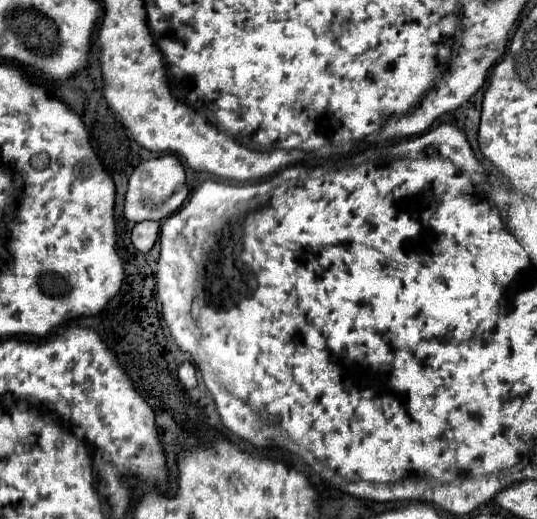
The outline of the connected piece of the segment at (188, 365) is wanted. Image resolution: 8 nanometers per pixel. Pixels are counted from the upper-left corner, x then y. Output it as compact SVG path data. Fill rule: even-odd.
M185 361L181 367L179 367L179 381L191 389L197 385L197 379L195 379L195 365L191 361Z

